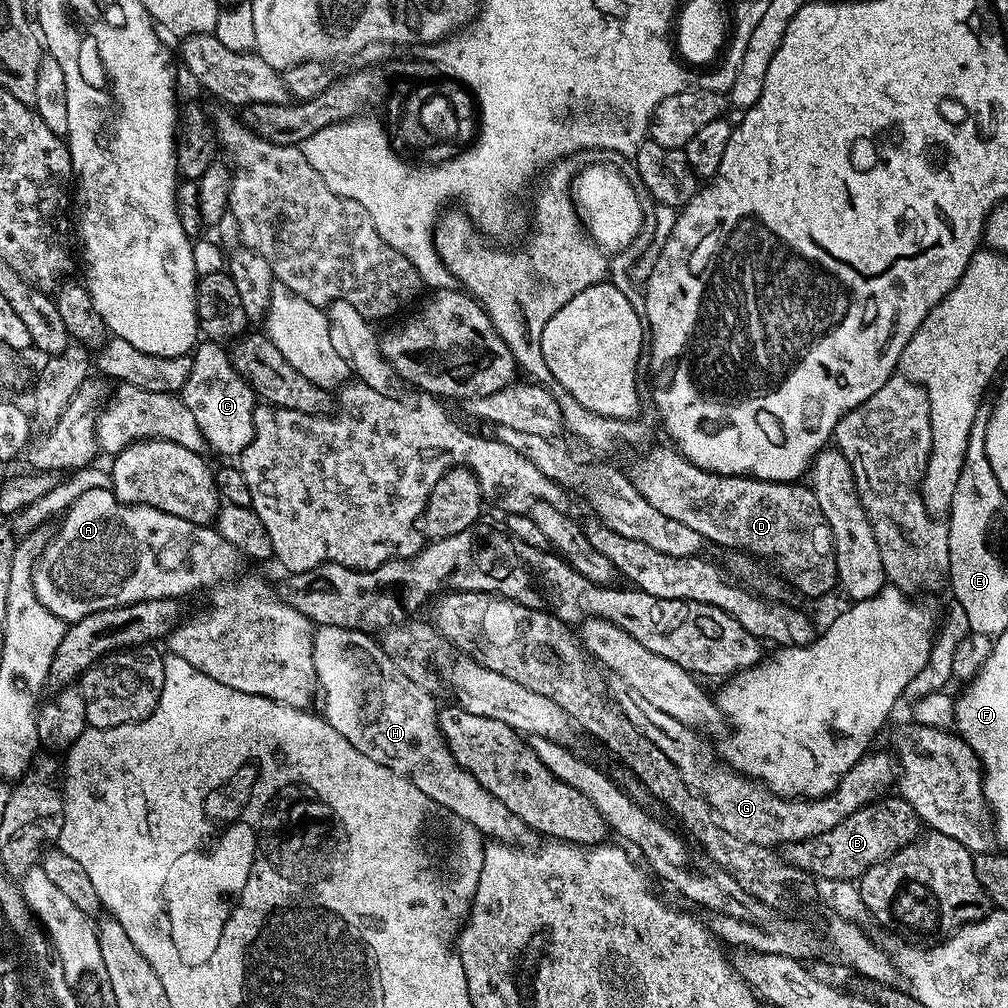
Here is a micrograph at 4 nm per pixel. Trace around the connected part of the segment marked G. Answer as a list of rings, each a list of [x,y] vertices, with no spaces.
[[[652,718],[642,724],[642,731],[654,746],[658,746],[670,758],[682,776],[682,782],[693,792],[697,792],[710,806],[716,815],[718,826],[726,830],[726,834],[734,834],[742,842],[752,842],[773,850],[785,844],[793,844],[806,838],[814,838],[818,834],[826,834],[826,830],[834,830],[842,818],[850,818],[854,810],[862,810],[862,806],[883,797],[893,787],[898,776],[898,765],[891,755],[884,752],[869,751],[838,782],[838,786],[829,796],[815,798],[789,798],[778,796],[765,788],[759,780],[752,780],[735,772],[724,763],[723,759],[715,758],[714,748],[706,744],[693,729],[685,724],[678,724],[667,718]]]

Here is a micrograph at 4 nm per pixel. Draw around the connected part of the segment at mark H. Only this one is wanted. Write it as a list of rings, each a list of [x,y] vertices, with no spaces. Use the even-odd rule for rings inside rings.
[[[319,625],[315,629],[312,638],[312,657],[314,658],[314,670],[316,671],[316,683],[319,688],[319,699],[324,699],[322,715],[354,750],[362,750],[366,758],[374,758],[382,766],[402,774],[422,794],[426,794],[433,805],[445,808],[457,816],[457,821],[474,826],[480,831],[480,835],[492,842],[501,844],[514,844],[524,846],[529,843],[530,829],[490,790],[486,790],[470,773],[450,754],[443,736],[440,734],[438,723],[438,704],[432,701],[433,693],[429,689],[418,686],[418,682],[410,682],[394,662],[381,650],[379,643],[369,633],[357,632],[355,628],[343,628],[342,626]]]

